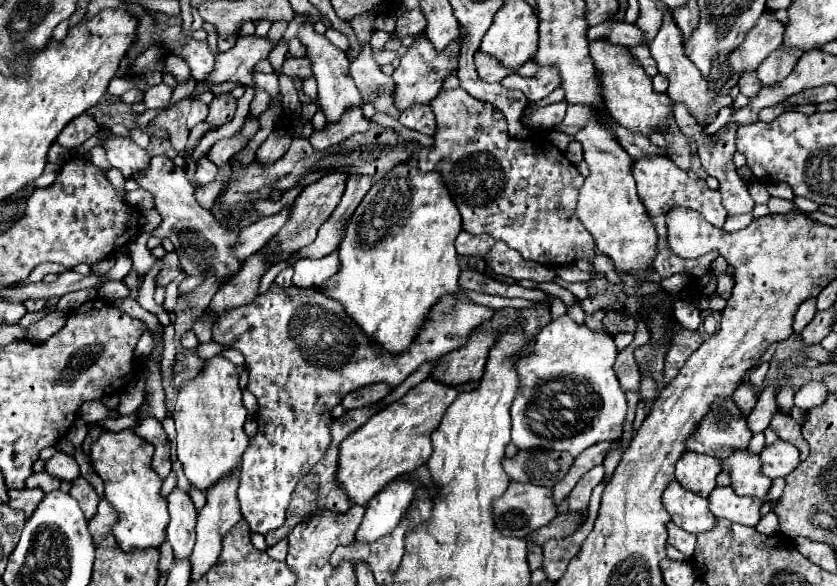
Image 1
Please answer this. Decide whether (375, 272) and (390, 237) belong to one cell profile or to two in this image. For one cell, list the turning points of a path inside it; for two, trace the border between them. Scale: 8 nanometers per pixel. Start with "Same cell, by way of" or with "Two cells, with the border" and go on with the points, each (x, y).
Same cell, by way of (388, 256)

